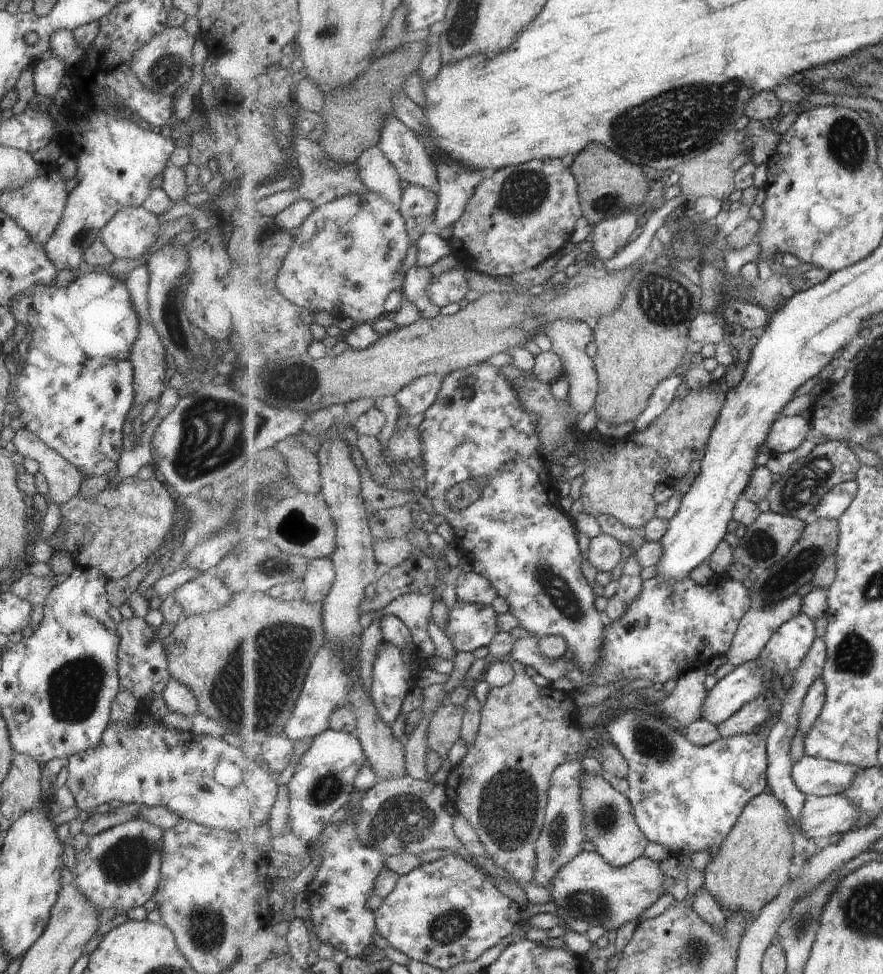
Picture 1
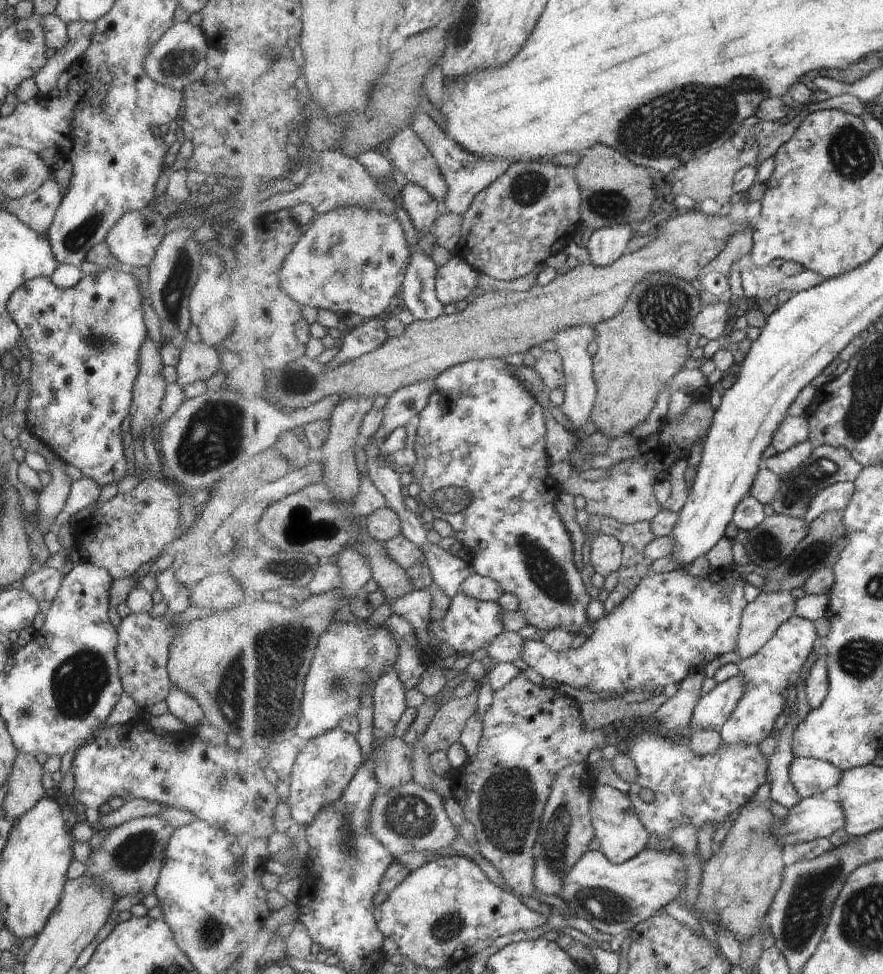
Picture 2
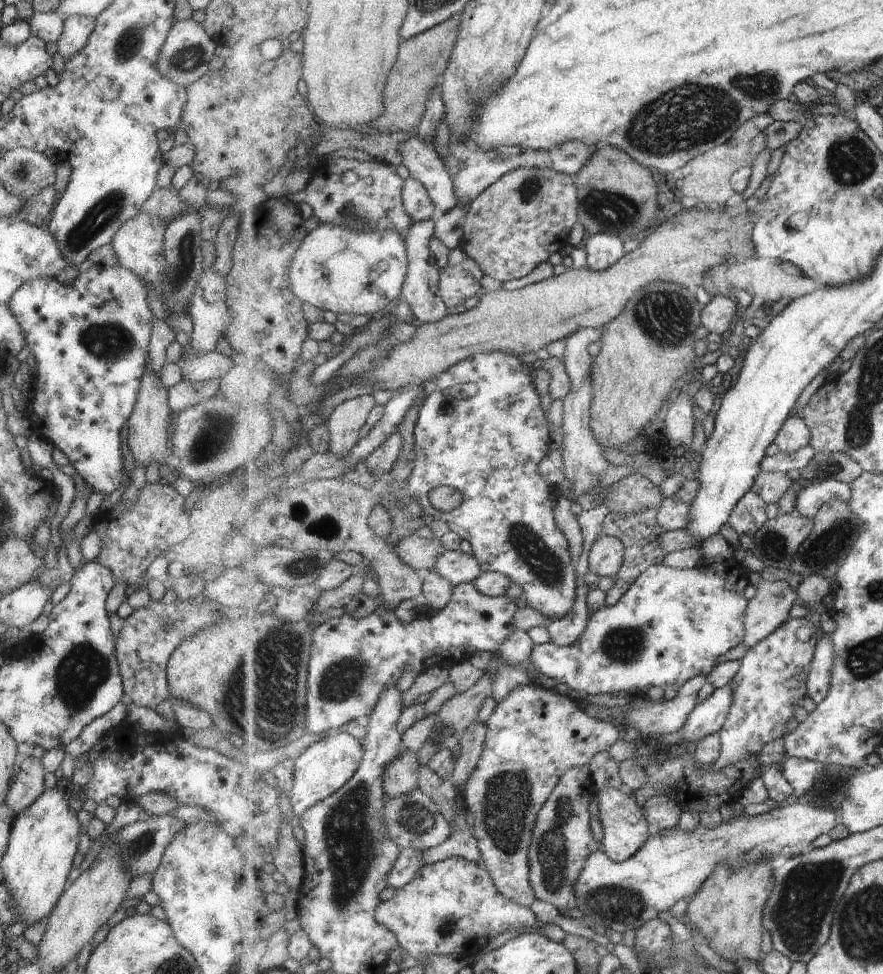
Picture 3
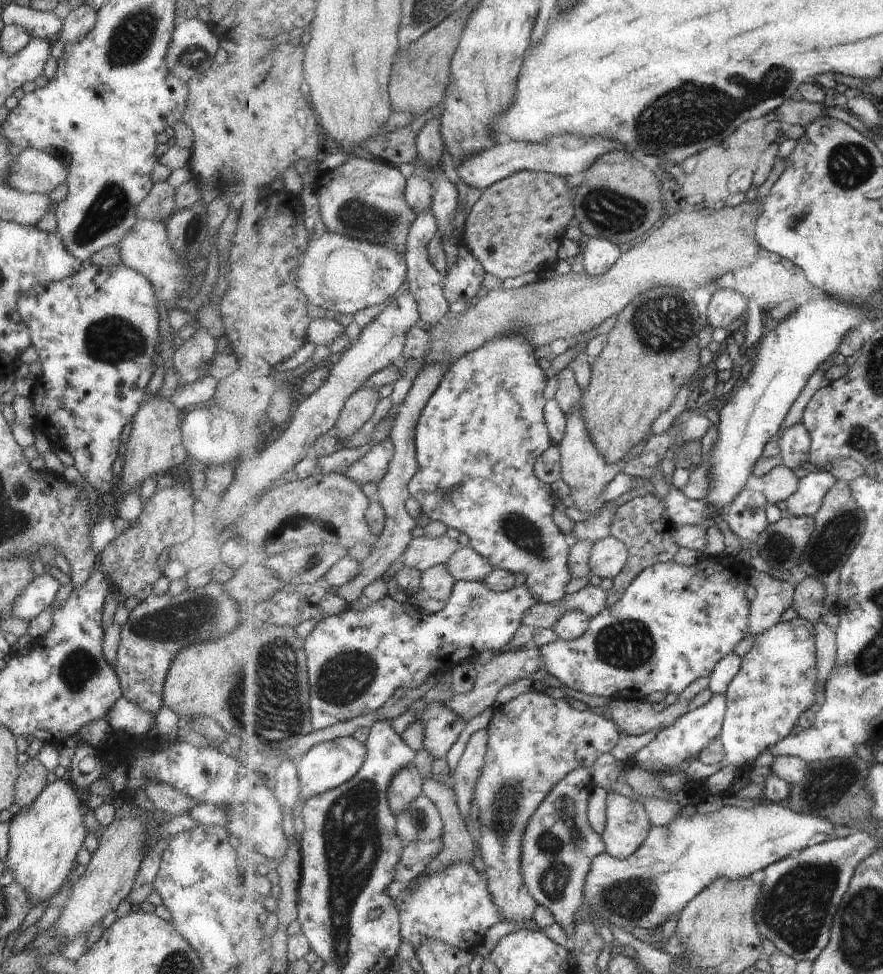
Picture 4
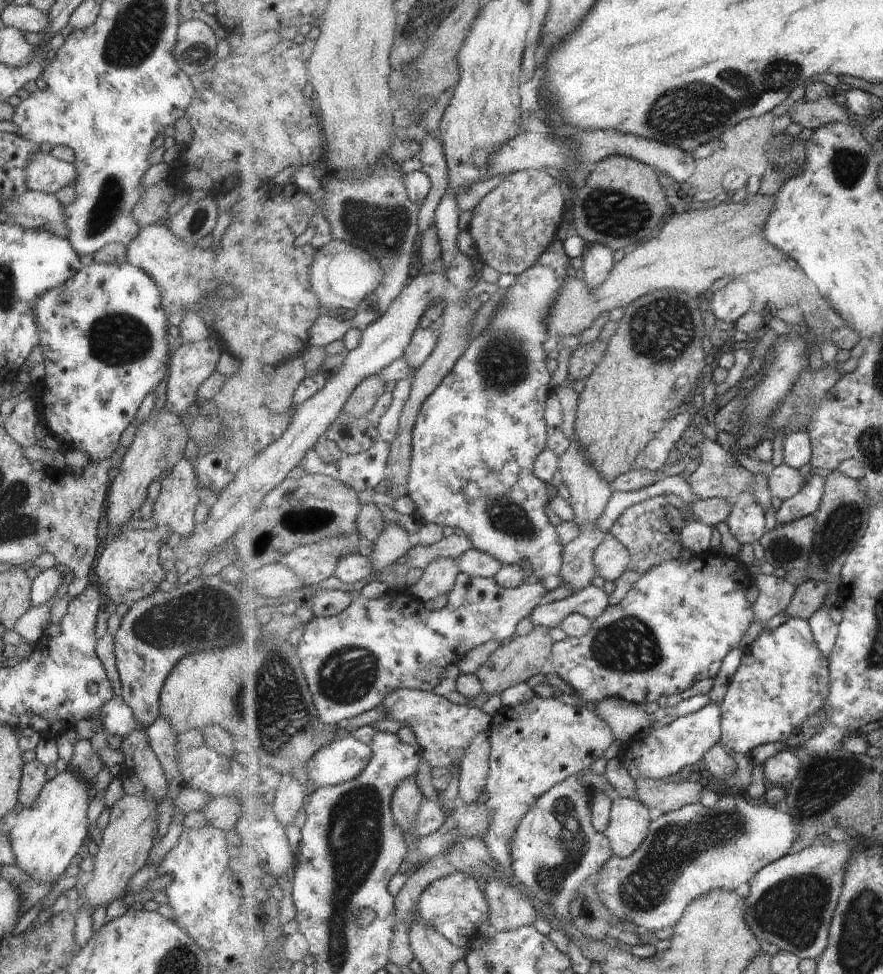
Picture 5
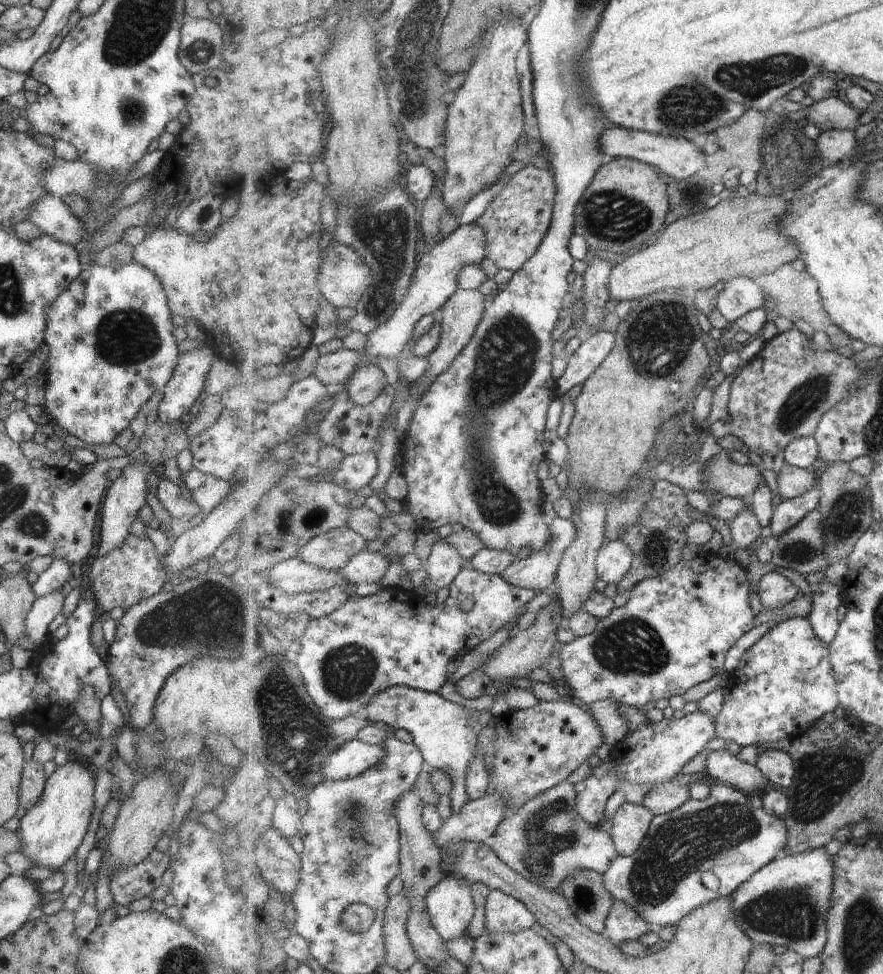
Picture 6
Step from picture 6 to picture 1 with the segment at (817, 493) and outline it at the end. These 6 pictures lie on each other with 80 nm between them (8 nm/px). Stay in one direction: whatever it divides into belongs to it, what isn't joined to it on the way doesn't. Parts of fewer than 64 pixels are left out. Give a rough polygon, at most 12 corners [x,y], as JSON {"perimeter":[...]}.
{"perimeter":[[856,480],[835,485],[813,519],[839,520],[854,501]]}

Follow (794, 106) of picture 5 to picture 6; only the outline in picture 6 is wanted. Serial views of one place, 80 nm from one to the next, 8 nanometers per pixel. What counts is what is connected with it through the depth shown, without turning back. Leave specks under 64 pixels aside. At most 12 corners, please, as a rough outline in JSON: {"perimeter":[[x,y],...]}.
{"perimeter":[[835,94],[814,101],[805,123],[822,131],[855,130],[860,113]]}

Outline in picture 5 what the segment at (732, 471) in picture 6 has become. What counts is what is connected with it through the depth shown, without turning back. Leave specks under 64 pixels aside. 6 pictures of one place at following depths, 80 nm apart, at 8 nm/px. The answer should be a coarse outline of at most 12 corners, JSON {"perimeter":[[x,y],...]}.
{"perimeter":[[705,439],[687,482],[701,499],[751,492],[753,476]]}

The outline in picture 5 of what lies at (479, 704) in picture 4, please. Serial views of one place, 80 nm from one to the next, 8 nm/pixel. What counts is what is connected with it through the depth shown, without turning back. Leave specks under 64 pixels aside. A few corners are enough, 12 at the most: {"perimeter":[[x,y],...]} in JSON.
{"perimeter":[[550,628],[498,646],[478,670],[499,696],[537,676],[552,658]]}

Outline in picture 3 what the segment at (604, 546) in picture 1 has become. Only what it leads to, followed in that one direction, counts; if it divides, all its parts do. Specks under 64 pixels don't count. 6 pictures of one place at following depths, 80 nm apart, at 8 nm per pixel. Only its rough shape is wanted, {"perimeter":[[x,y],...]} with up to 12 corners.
{"perimeter":[[601,533],[588,556],[591,573],[615,578],[626,546]]}

